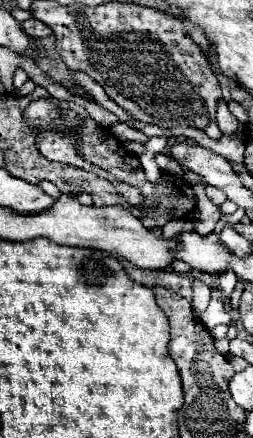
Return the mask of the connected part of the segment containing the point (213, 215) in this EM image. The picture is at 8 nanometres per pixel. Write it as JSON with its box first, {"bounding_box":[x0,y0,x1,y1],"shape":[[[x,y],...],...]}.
{"bounding_box":[193,179,222,236],"shape":[[[201,179],[193,186],[198,203],[197,210],[199,212],[199,220],[201,220],[194,230],[198,234],[201,234],[201,236],[206,236],[207,234],[213,232],[217,222],[222,216],[218,207],[206,196],[206,185],[207,183]]]}

